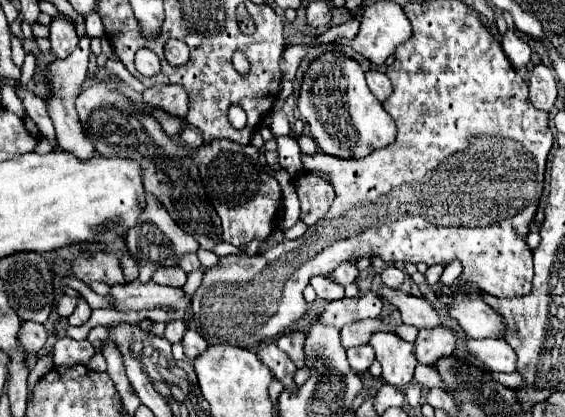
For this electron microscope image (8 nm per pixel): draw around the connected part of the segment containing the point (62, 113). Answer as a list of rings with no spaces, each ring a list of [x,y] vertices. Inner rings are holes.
[[[87,34],[79,36],[79,44],[73,50],[73,54],[69,58],[65,58],[65,60],[51,62],[47,66],[47,72],[45,72],[47,86],[49,86],[49,94],[45,96],[45,102],[47,102],[49,118],[51,118],[51,122],[53,122],[55,130],[57,130],[57,144],[63,150],[71,150],[71,154],[75,154],[77,158],[91,158],[95,154],[95,148],[85,138],[81,122],[79,122],[77,112],[75,112],[75,98],[81,92],[81,88],[85,84],[85,78],[87,78],[87,62],[89,62],[89,54],[91,54],[89,44],[91,44],[91,38]]]

